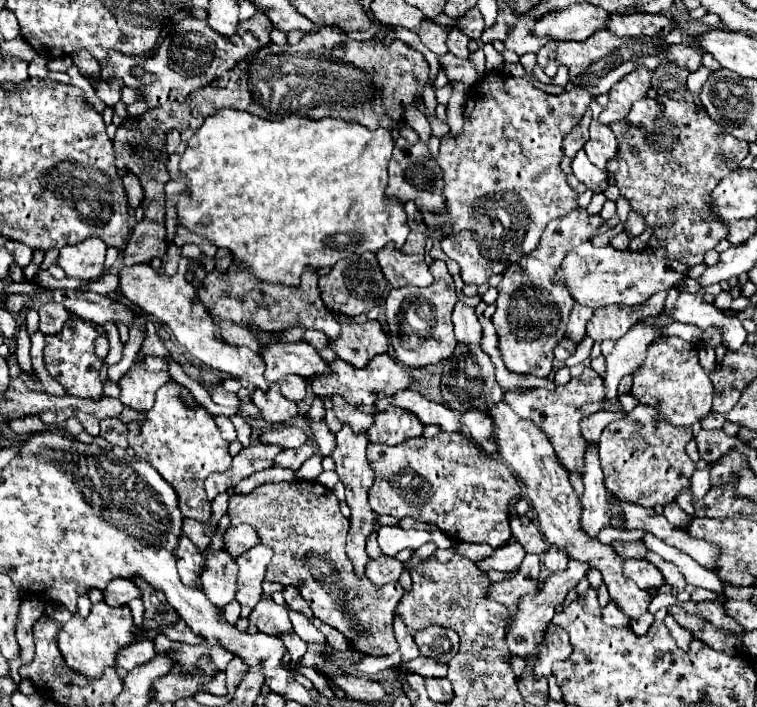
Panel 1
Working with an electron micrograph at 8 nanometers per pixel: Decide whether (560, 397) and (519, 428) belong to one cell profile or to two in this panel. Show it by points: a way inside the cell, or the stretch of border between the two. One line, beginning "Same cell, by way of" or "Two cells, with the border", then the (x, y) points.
Two cells, with the border (503, 402), (509, 405), (520, 419), (531, 421), (540, 431), (544, 432), (552, 447), (554, 447), (556, 457), (560, 460), (562, 467), (569, 472)

